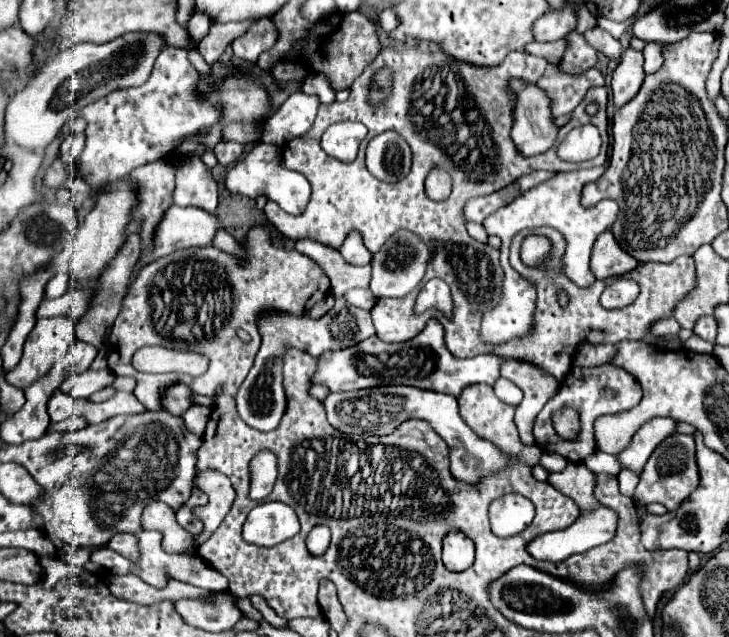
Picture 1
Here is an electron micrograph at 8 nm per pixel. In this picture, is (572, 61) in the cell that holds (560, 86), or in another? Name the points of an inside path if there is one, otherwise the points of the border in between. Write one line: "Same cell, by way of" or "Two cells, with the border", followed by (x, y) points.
Two cells, with the border (556, 66), (556, 72), (558, 74), (567, 74), (572, 76), (572, 78), (578, 78), (578, 76), (586, 74), (588, 70), (595, 68)

